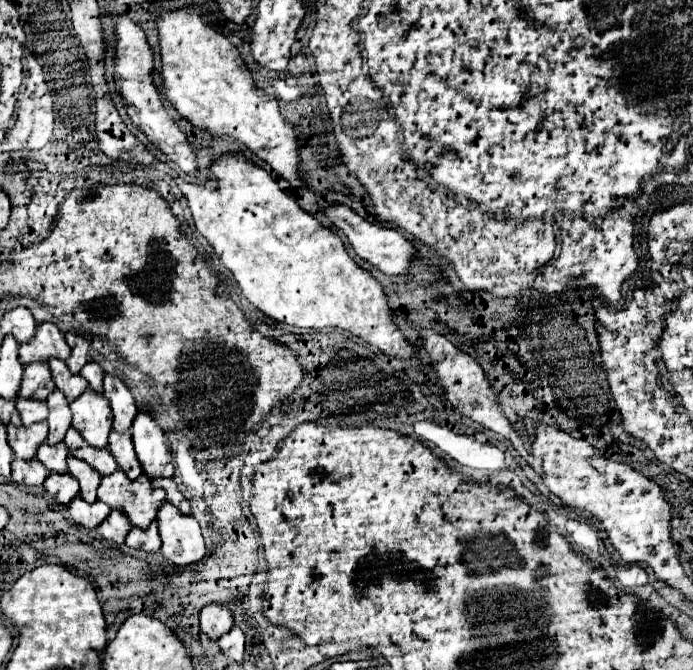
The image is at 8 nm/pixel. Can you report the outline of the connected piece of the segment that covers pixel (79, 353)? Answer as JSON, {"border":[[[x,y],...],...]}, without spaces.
{"border":[[[66,332],[66,342],[68,346],[72,346],[72,356],[66,360],[66,364],[72,374],[78,374],[82,366],[88,362],[88,342],[84,336],[74,332]]]}

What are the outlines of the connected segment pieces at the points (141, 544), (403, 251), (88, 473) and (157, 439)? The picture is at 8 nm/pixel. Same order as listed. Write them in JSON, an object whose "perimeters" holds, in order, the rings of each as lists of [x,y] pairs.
{"perimeters":[[[[152,522],[152,526],[148,526],[146,530],[132,528],[126,536],[126,546],[144,552],[160,552],[160,536],[156,522]]],[[[330,204],[324,208],[324,214],[330,218],[330,222],[334,226],[338,226],[344,236],[348,238],[350,246],[354,248],[354,252],[370,262],[372,266],[376,266],[378,270],[382,270],[384,274],[396,276],[396,274],[408,274],[410,268],[410,258],[414,256],[414,246],[410,244],[410,240],[406,240],[400,232],[392,230],[392,228],[384,228],[378,224],[370,224],[368,220],[364,220],[360,214],[356,214],[350,206],[346,204]]],[[[68,456],[68,474],[78,480],[82,500],[94,504],[96,502],[96,490],[98,490],[100,474],[96,470],[92,470],[86,462],[82,462],[78,458],[72,458],[72,456]]],[[[138,412],[138,416],[134,418],[132,442],[142,472],[148,478],[172,478],[168,440],[162,428],[146,412]]]]}

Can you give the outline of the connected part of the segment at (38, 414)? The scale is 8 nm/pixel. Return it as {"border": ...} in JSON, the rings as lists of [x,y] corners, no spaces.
{"border":[[[18,398],[16,406],[18,406],[20,418],[22,418],[22,426],[26,426],[26,428],[36,424],[36,422],[44,422],[46,416],[48,416],[46,402],[40,402],[40,400],[22,400],[22,398]]]}

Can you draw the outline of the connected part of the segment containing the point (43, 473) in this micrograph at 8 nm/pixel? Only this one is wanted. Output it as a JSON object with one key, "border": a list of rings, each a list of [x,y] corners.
{"border":[[[16,458],[12,462],[12,482],[18,486],[42,486],[46,478],[48,470],[36,458],[30,462]]]}

